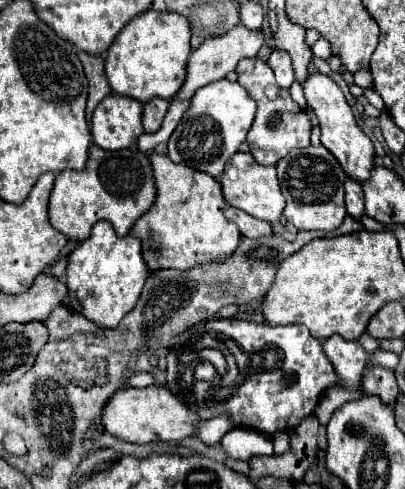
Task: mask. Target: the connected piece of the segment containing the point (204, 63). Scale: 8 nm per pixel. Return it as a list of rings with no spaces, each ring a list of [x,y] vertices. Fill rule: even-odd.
[[[236,25],[230,33],[226,33],[222,37],[210,37],[210,39],[206,39],[196,51],[192,51],[192,55],[190,55],[190,59],[186,63],[184,85],[174,95],[174,101],[188,101],[196,93],[196,89],[208,85],[210,81],[218,81],[218,79],[226,77],[230,71],[236,69],[236,63],[240,59],[256,57],[256,53],[260,51],[262,43],[264,43],[264,35],[262,33],[254,35],[252,31],[246,31],[246,27],[242,27],[242,25]]]

